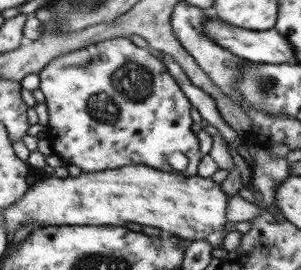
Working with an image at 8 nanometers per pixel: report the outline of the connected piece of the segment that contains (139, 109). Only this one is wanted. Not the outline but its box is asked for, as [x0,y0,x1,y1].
[40,37,203,177]

